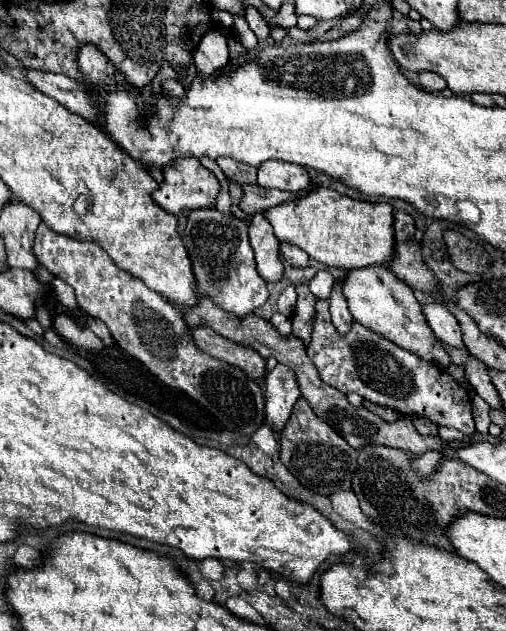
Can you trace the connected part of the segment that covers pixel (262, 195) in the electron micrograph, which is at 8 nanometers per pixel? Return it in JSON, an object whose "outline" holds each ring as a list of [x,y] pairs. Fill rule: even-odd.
{"outline":[[[310,184],[306,190],[298,192],[298,194],[290,194],[290,192],[280,192],[280,190],[264,190],[260,186],[248,186],[244,188],[242,192],[242,198],[240,198],[240,210],[248,216],[256,214],[256,212],[264,212],[280,202],[286,202],[286,200],[292,200],[296,196],[304,196],[308,190],[312,190],[314,184]]]}

